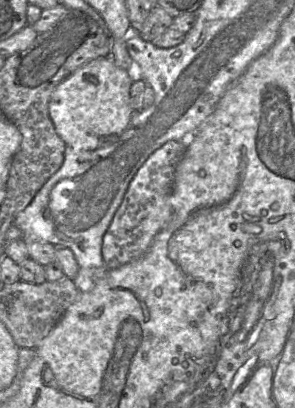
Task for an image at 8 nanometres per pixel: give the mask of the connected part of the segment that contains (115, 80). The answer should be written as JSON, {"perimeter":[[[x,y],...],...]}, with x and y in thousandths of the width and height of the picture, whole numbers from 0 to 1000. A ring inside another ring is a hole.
{"perimeter":[[[339,140],[268,164],[180,223],[166,282],[193,328],[254,365],[322,368],[407,338],[454,277],[441,252],[447,194],[376,142]]]}

